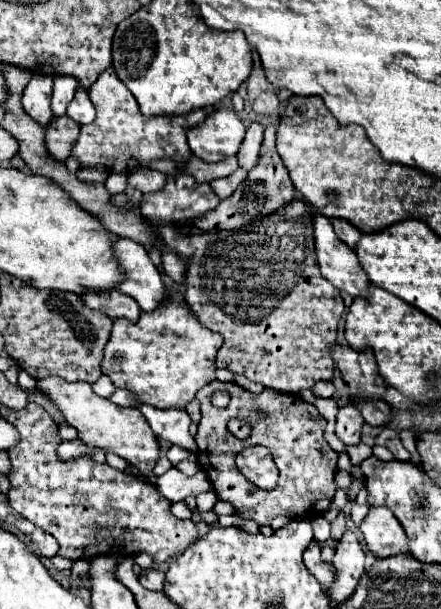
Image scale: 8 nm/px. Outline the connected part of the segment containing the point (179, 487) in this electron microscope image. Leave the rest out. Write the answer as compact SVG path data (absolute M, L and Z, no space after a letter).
M200 470L194 476L187 477L181 471L167 471L157 479L155 485L163 497L169 499L169 503L177 503L187 499L189 495L199 495L205 491L211 491L209 480L205 472Z

